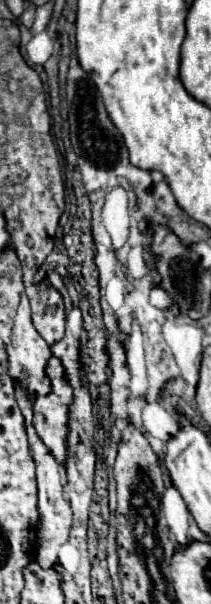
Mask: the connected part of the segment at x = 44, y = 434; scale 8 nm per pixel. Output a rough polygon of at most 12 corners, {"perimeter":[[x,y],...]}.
{"perimeter":[[57,358],[49,360],[53,392],[37,400],[33,424],[65,464],[67,410],[73,400]]}

